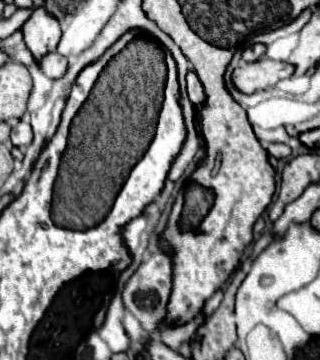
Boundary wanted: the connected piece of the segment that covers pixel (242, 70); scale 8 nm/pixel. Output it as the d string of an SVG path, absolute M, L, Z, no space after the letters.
M259 58L257 62L237 66L231 74L233 84L243 94L253 94L257 90L265 90L275 86L279 80L289 78L293 74L293 66L285 62L275 62L269 58Z

